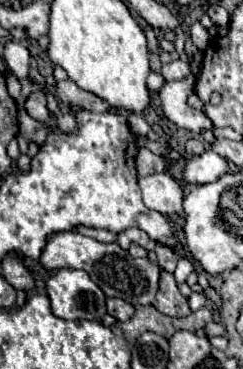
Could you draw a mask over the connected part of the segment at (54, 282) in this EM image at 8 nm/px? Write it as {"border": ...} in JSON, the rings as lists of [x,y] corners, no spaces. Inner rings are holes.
{"border":[[[59,269],[45,285],[55,317],[97,321],[105,315],[105,295],[85,271]]]}

